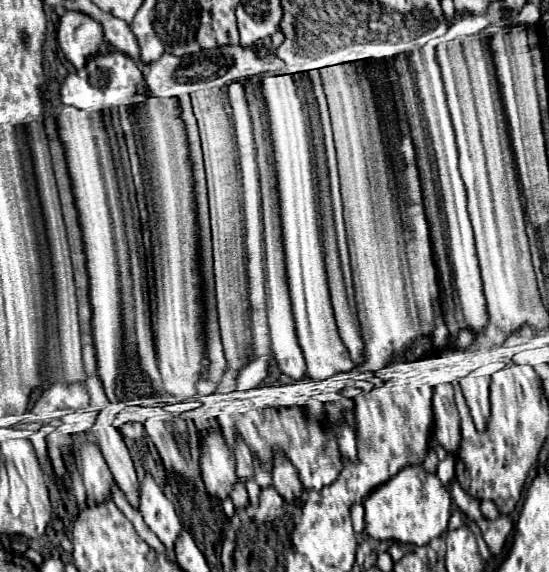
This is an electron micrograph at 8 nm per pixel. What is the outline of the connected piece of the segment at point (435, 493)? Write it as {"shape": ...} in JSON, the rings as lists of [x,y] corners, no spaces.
{"shape":[[[408,465],[398,471],[388,483],[382,483],[364,497],[364,521],[368,537],[376,541],[400,541],[412,545],[426,545],[430,539],[446,531],[450,519],[450,493],[438,481],[436,475],[428,473],[422,465]]]}

